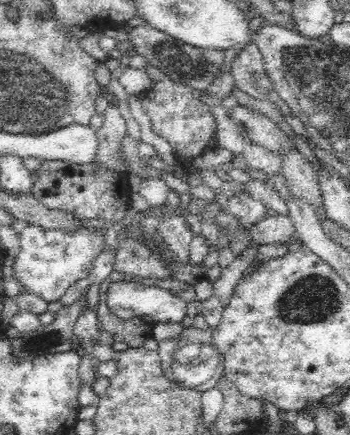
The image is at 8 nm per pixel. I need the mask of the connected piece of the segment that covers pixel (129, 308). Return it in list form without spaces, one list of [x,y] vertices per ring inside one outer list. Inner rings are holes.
[[[140,282],[113,283],[106,302],[109,311],[122,320],[147,315],[159,323],[179,323],[187,315],[187,300],[167,289]]]

